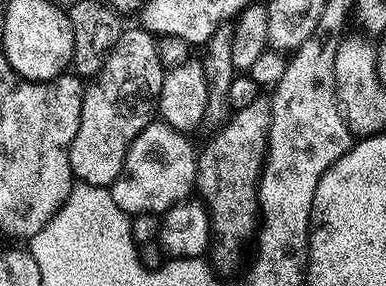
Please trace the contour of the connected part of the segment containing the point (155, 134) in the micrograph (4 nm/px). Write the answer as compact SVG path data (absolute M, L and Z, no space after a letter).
M163 122L150 123L140 134L129 148L128 157L125 159L123 175L136 176L129 186L128 192L132 195L133 213L155 212L167 209L169 206L181 203L185 199L187 188L191 189L196 183L196 162L198 159L197 149L192 149L192 144L185 133L176 128L172 128Z

